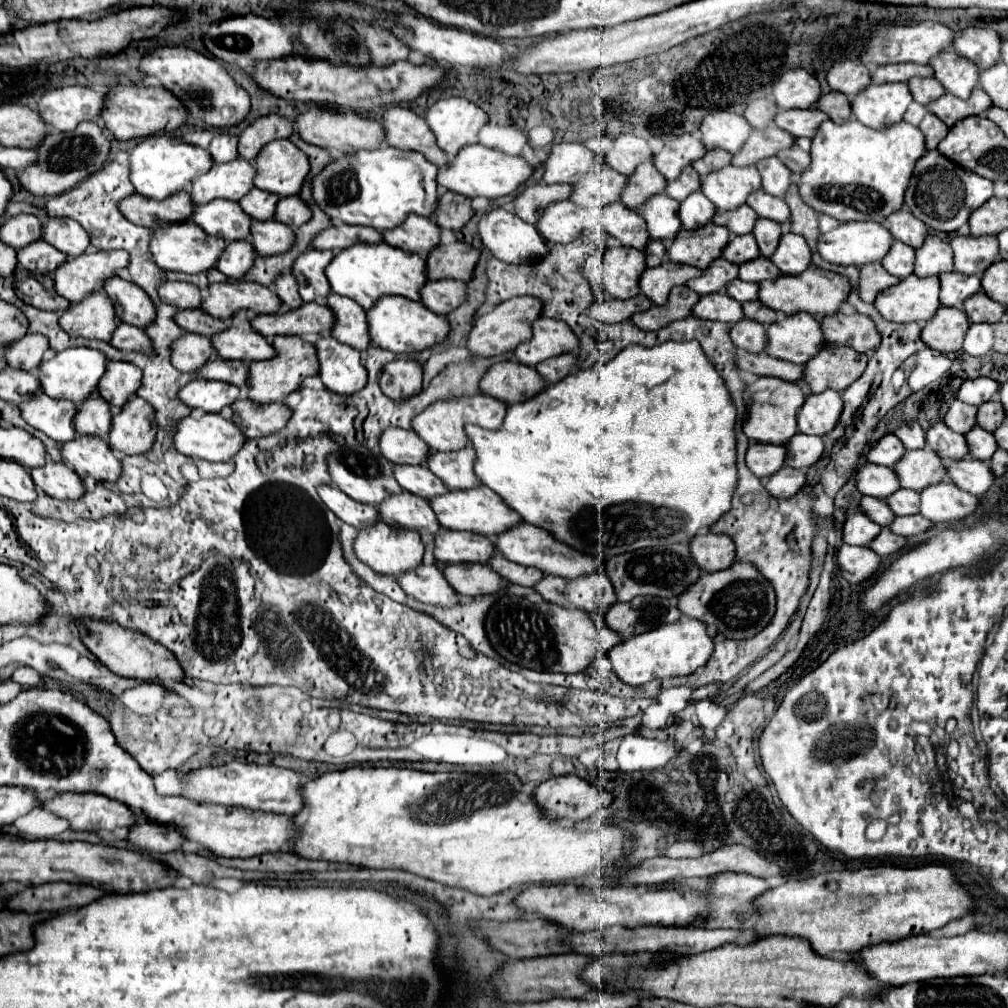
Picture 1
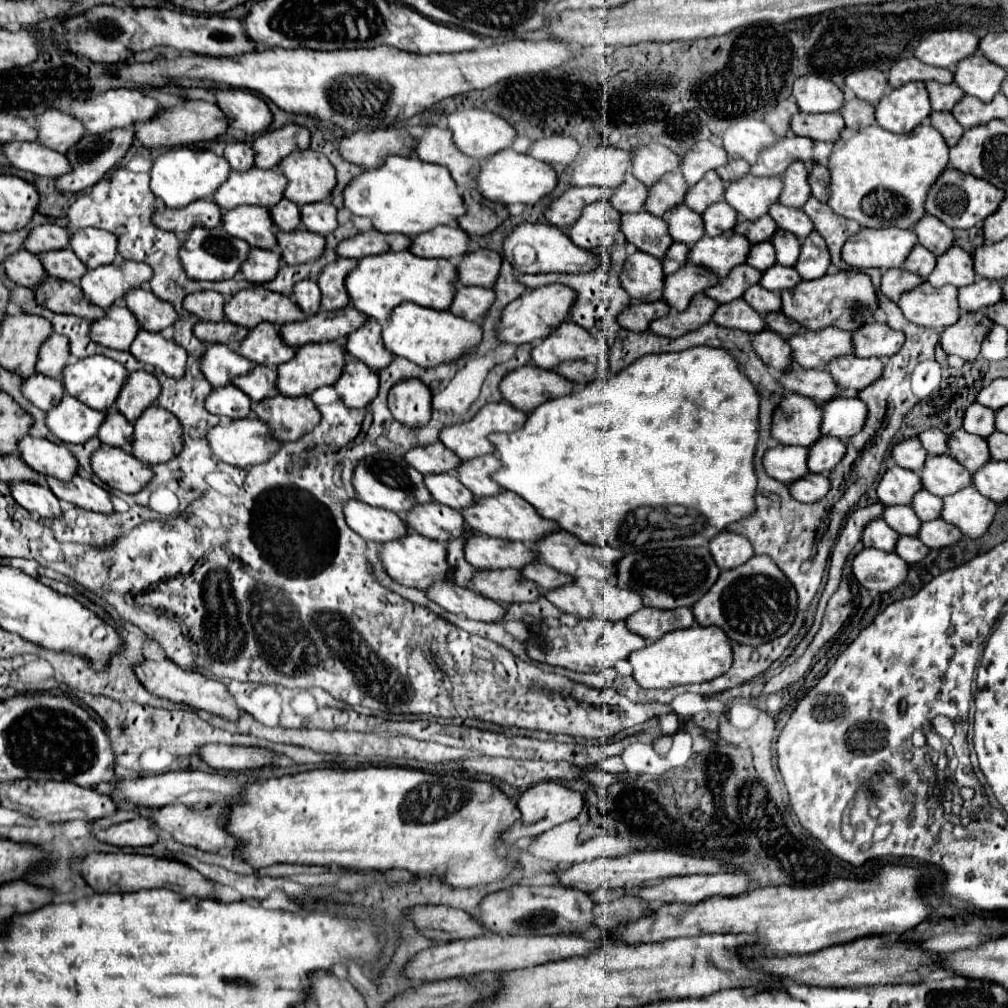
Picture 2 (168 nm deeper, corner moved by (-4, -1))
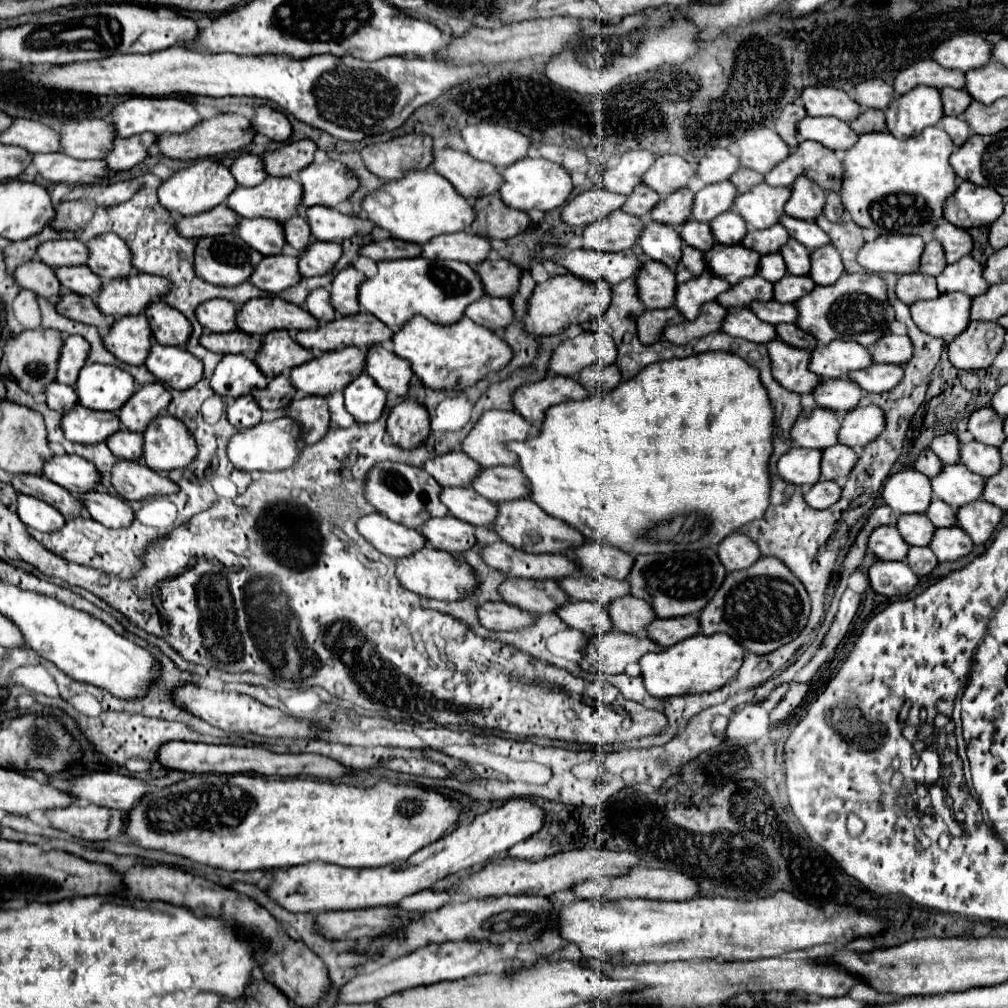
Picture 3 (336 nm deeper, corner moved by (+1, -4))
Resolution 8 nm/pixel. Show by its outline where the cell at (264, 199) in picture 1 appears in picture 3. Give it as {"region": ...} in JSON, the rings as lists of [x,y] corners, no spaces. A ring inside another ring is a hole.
{"region":[[[293,217],[293,219],[285,221],[283,225],[285,225],[287,243],[291,247],[295,247],[297,253],[301,255],[301,249],[307,249],[311,245],[311,229],[309,229],[309,223],[305,221],[305,217]]]}

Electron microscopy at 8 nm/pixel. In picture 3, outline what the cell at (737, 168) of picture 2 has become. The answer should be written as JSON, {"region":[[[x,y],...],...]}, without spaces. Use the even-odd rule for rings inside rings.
{"region":[[[741,167],[733,177],[731,177],[731,183],[739,189],[739,193],[747,193],[747,189],[753,189],[753,185],[759,185],[763,183],[763,175],[759,173],[753,173],[751,169],[745,169]]]}

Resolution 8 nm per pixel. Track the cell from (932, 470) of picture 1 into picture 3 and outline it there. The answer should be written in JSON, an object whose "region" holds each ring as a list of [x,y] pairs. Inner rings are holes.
{"region":[[[961,463],[945,465],[943,471],[931,479],[931,483],[933,493],[955,509],[979,501],[985,489],[985,477],[965,469],[965,465]]]}

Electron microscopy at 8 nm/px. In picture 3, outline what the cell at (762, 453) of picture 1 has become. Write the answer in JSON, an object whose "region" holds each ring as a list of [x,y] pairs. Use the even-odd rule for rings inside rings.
{"region":[[[795,447],[789,449],[777,463],[785,481],[795,485],[815,485],[821,477],[821,451]]]}

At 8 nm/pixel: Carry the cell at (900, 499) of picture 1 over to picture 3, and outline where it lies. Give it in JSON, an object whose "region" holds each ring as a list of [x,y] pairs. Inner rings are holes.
{"region":[[[933,501],[927,509],[927,517],[933,521],[935,527],[953,527],[957,525],[957,511],[951,505],[945,505],[945,501]]]}

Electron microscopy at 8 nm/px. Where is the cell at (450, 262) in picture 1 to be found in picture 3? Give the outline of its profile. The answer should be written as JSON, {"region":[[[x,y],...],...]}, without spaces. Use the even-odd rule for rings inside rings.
{"region":[[[485,259],[477,265],[477,273],[485,285],[485,291],[493,297],[511,297],[517,293],[521,283],[521,267],[505,259]]]}

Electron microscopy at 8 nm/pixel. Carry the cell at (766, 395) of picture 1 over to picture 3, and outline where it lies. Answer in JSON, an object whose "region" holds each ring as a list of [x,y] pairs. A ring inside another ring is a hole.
{"region":[[[815,409],[809,415],[803,411],[791,429],[791,437],[797,447],[827,449],[837,445],[837,431],[841,429],[841,417],[829,409]]]}

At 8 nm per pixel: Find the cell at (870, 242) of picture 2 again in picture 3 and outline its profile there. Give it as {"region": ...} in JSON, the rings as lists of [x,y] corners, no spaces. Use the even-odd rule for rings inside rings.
{"region":[[[883,235],[883,237],[877,237],[875,241],[863,245],[863,249],[857,255],[857,261],[869,273],[889,271],[889,273],[897,273],[897,275],[907,275],[907,273],[919,271],[919,261],[921,261],[923,249],[925,249],[925,243],[917,235]]]}

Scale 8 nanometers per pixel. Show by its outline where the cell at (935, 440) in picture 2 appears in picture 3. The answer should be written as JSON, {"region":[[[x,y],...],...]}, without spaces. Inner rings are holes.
{"region":[[[945,433],[945,435],[939,435],[933,439],[931,451],[935,451],[945,465],[953,465],[953,463],[959,463],[961,441],[955,433]]]}

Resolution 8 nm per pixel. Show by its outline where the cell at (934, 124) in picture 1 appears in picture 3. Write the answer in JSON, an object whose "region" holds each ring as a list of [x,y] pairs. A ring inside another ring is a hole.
{"region":[[[943,117],[941,119],[941,123],[939,123],[947,133],[949,133],[949,137],[953,139],[953,143],[957,145],[957,147],[961,147],[969,137],[971,137],[971,129],[969,129],[969,125],[965,123],[965,119],[963,117]]]}

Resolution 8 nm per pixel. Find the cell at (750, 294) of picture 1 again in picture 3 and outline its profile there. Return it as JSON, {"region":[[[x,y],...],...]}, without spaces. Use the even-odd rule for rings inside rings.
{"region":[[[767,301],[767,303],[751,303],[751,311],[765,323],[777,325],[777,323],[797,323],[797,309],[791,303],[779,303],[779,301]]]}

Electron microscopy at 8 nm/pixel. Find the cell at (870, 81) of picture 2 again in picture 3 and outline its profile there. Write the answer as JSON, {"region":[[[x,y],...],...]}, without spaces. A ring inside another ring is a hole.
{"region":[[[869,79],[861,85],[857,85],[857,103],[861,107],[873,107],[873,109],[887,109],[889,103],[895,99],[895,91],[889,83],[883,79]]]}

